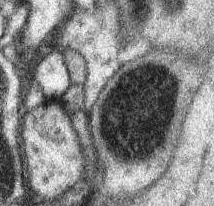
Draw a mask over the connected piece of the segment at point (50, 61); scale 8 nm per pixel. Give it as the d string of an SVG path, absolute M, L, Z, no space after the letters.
M54 49L48 53L33 69L32 81L42 89L46 101L58 100L70 87L71 77L67 68L63 52Z

